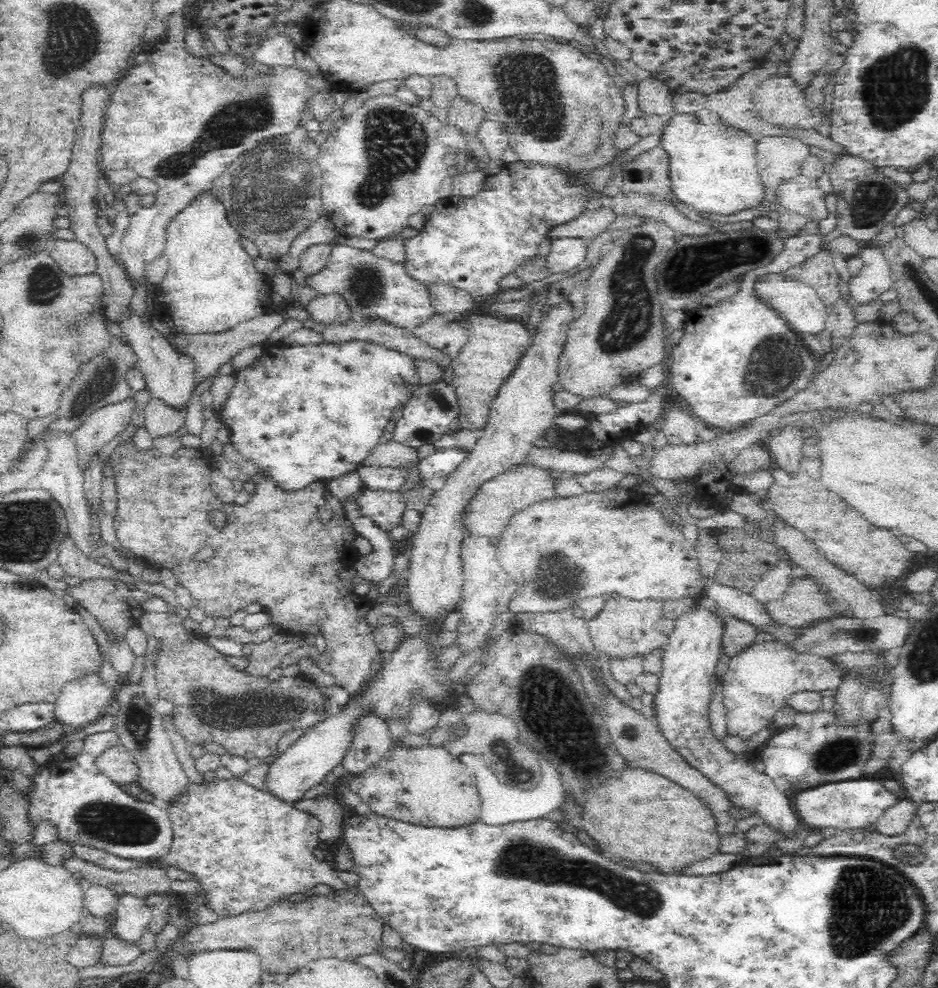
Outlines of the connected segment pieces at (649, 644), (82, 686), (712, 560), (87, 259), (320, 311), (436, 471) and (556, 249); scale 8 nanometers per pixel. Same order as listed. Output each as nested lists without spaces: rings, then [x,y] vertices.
[[[611,596],[610,600],[596,616],[587,620],[590,637],[595,650],[607,654],[609,658],[626,658],[630,655],[647,655],[661,650],[667,643],[667,637],[656,630],[657,622],[662,618],[662,600],[631,600],[626,596]]]
[[[98,674],[65,684],[54,702],[56,725],[84,728],[105,714],[105,708],[115,699],[115,688],[106,686]]]
[[[710,528],[698,529],[698,540],[694,544],[694,550],[698,555],[701,574],[714,577],[719,567],[724,564],[722,550],[718,546],[718,535]]]
[[[75,238],[69,241],[53,241],[50,255],[60,269],[74,277],[97,272],[94,254]]]
[[[318,293],[310,300],[307,309],[315,322],[325,325],[345,321],[352,315],[352,309],[342,293]]]
[[[444,448],[420,460],[419,468],[425,480],[445,479],[468,457],[470,450],[464,448]]]
[[[582,238],[552,240],[550,253],[545,259],[547,271],[560,274],[581,266],[586,258],[587,244],[588,241]]]

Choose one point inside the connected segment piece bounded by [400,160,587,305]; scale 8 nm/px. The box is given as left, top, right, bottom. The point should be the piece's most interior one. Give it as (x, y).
(472, 243)

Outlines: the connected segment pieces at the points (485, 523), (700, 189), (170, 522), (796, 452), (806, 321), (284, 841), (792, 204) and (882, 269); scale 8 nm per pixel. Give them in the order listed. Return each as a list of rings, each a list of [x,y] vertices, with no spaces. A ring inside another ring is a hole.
[[[521,464],[513,467],[492,480],[484,481],[462,514],[465,536],[499,537],[515,513],[531,504],[556,498],[555,482],[548,477],[546,470],[534,464]]]
[[[674,114],[662,130],[661,146],[670,155],[669,177],[671,192],[676,201],[692,208],[698,214],[710,216],[730,216],[742,210],[758,210],[766,202],[764,183],[758,172],[756,144],[758,137],[743,129],[719,124],[706,125],[698,121],[694,114]]]
[[[132,436],[114,448],[108,465],[114,471],[118,493],[117,510],[113,514],[118,542],[148,566],[172,570],[177,584],[191,594],[193,606],[204,609],[206,616],[230,618],[257,602],[270,615],[271,624],[281,626],[283,630],[306,634],[308,626],[319,626],[326,647],[316,656],[316,665],[335,677],[335,685],[344,688],[352,697],[359,696],[380,671],[384,657],[374,646],[376,625],[370,625],[366,618],[374,604],[364,604],[364,598],[346,598],[350,590],[346,590],[338,579],[338,574],[355,562],[357,553],[353,541],[358,534],[347,518],[334,515],[326,524],[318,518],[318,508],[326,504],[326,494],[330,493],[329,482],[318,480],[306,488],[286,491],[274,478],[259,471],[250,475],[257,490],[249,501],[245,505],[226,506],[212,490],[212,469],[205,454],[204,450],[184,445],[172,456],[162,455],[155,447],[140,450]],[[214,510],[220,510],[226,516],[228,524],[224,524],[224,528],[212,524],[210,512]],[[206,546],[214,548],[215,555],[204,561],[196,560],[194,554]]]
[[[785,427],[777,436],[770,436],[765,441],[766,450],[778,468],[788,475],[796,475],[804,455],[802,448],[805,437],[801,427]]]
[[[783,273],[765,274],[754,284],[756,296],[764,301],[780,318],[783,318],[794,332],[805,335],[816,335],[824,330],[824,322],[829,314],[829,308],[818,296],[818,293],[806,283],[784,278]]]
[[[215,777],[202,786],[190,784],[188,792],[180,798],[180,804],[167,810],[172,819],[174,840],[170,852],[159,860],[166,866],[193,875],[200,882],[199,894],[204,895],[204,906],[219,914],[220,918],[263,909],[271,905],[272,901],[284,899],[284,896],[313,890],[317,884],[327,884],[338,891],[354,888],[338,879],[336,871],[326,861],[316,859],[314,850],[320,843],[318,819],[274,798],[267,790],[256,789],[237,777]]]
[[[802,174],[781,182],[776,189],[776,198],[778,205],[808,221],[818,222],[830,214],[826,193],[820,189],[818,181]]]
[[[873,242],[864,243],[857,256],[864,266],[858,275],[848,281],[851,306],[876,300],[893,286],[891,269],[880,246]]]

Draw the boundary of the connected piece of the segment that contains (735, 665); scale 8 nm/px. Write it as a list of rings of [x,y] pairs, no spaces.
[[[777,640],[754,642],[744,652],[732,656],[722,680],[722,704],[726,710],[727,734],[750,743],[759,730],[769,728],[774,714],[787,705],[789,698],[803,690],[822,692],[844,684],[847,668],[838,660],[814,654],[797,654]]]

